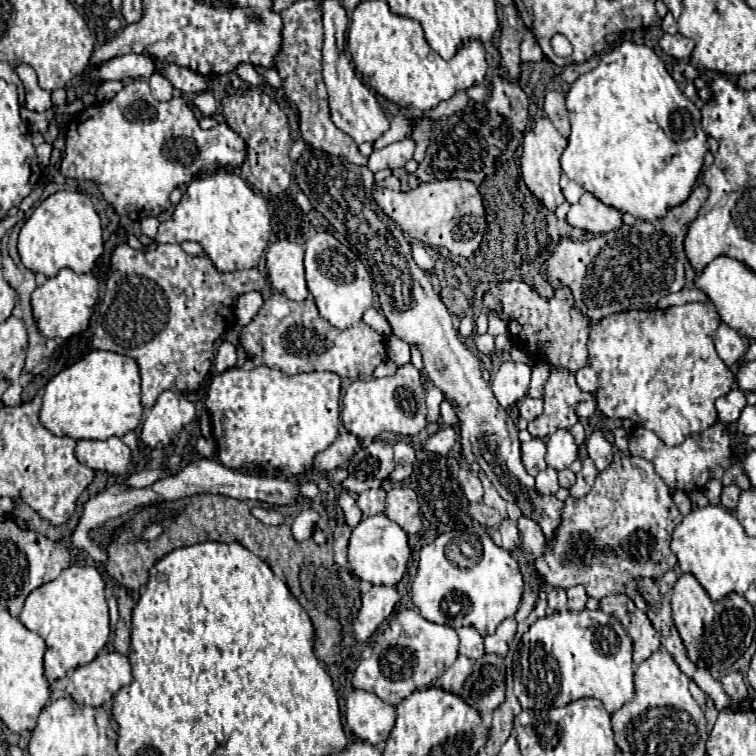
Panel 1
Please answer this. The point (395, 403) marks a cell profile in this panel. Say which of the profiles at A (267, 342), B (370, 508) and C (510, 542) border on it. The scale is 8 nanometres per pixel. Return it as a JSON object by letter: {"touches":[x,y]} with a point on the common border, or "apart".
{"A":{"touches":[360,378]},"B":"apart","C":"apart"}

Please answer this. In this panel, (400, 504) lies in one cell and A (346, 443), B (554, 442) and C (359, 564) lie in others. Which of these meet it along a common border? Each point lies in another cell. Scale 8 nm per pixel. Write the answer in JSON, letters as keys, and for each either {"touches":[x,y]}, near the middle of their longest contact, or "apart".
{"A":"apart","B":"apart","C":{"touches":[398,525]}}

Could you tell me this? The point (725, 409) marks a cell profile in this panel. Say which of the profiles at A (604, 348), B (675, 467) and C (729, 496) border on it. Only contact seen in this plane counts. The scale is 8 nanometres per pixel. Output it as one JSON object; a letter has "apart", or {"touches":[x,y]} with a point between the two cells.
{"A":{"touches":[716,400]},"B":{"touches":[724,423]},"C":"apart"}

